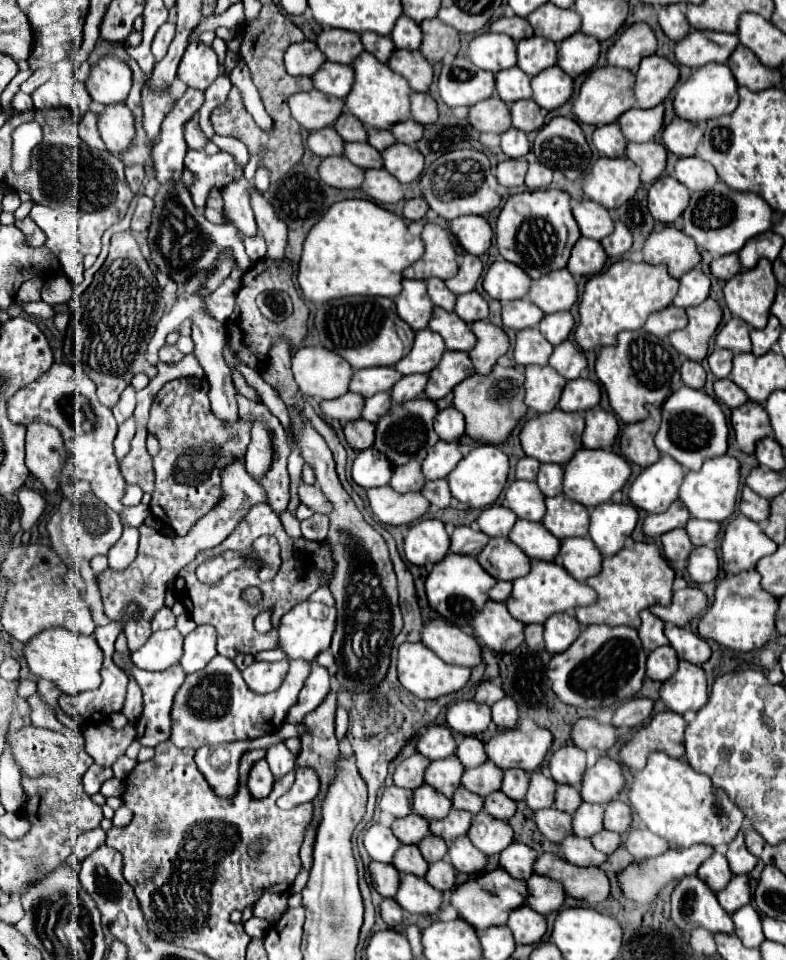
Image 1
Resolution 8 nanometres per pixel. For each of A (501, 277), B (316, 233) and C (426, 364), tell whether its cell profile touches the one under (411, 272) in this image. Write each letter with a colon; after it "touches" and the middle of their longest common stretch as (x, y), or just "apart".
A: apart
B: touches (418, 259)
C: apart

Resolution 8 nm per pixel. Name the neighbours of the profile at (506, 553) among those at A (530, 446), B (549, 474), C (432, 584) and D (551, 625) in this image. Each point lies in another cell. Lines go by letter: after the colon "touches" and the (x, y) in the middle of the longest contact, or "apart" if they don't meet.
A: apart
B: apart
C: touches (484, 569)
D: apart

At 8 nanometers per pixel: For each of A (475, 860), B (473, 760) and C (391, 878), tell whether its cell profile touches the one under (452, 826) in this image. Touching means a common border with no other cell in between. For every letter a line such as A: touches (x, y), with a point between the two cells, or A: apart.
A: touches (456, 837)
B: apart
C: apart

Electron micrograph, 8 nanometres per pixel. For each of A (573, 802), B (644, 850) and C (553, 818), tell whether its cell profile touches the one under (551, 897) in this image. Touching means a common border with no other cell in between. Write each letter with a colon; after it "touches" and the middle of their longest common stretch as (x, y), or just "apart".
A: apart
B: apart
C: apart

